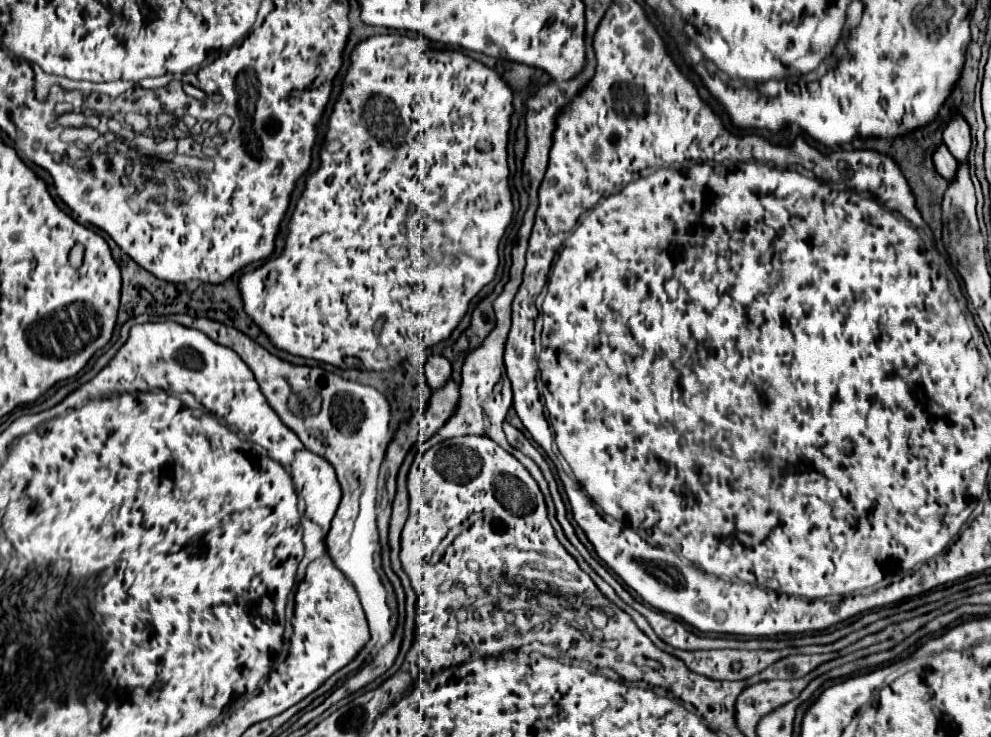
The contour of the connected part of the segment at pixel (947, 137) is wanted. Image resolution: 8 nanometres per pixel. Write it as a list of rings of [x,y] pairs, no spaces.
[[[954,112],[952,114],[948,126],[944,128],[942,140],[944,140],[944,144],[948,146],[948,150],[952,152],[952,156],[958,162],[968,158],[968,152],[970,152],[970,146],[972,146],[970,126],[968,126],[968,122],[964,120],[964,116],[960,112]]]

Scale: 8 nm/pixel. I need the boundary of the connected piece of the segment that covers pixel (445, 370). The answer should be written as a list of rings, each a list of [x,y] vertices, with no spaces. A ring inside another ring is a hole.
[[[428,356],[424,370],[432,390],[440,390],[452,378],[452,364],[444,356]]]

